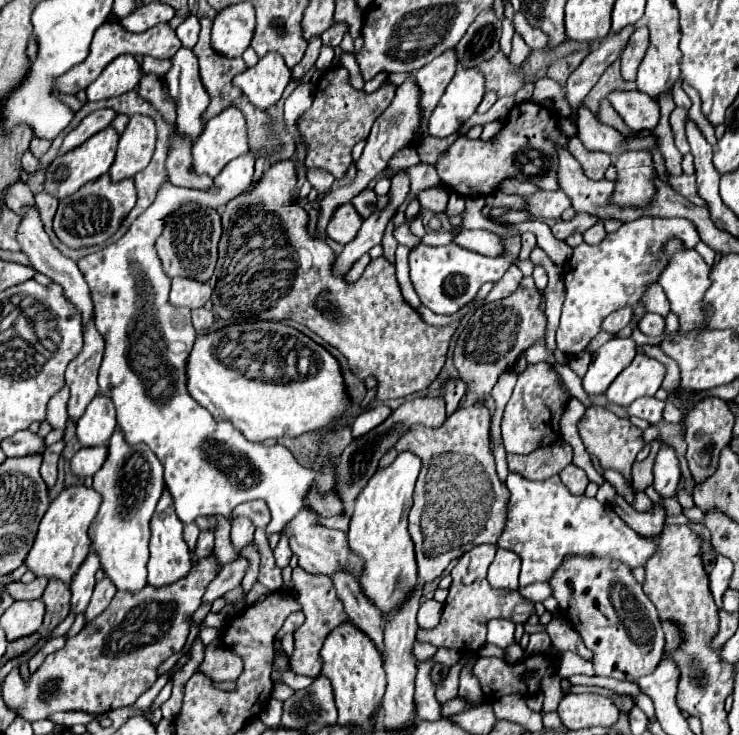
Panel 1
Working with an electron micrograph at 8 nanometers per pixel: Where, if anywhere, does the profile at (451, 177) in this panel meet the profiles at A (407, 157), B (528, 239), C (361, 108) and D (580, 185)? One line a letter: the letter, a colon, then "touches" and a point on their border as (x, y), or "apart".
A: apart
B: apart
C: apart
D: touches (557, 161)

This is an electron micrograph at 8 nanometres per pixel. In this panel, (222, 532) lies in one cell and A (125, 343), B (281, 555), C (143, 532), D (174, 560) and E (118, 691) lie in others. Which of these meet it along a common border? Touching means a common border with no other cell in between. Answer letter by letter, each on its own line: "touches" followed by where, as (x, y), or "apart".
A: touches (222, 515)
B: apart
C: apart
D: apart
E: touches (217, 557)

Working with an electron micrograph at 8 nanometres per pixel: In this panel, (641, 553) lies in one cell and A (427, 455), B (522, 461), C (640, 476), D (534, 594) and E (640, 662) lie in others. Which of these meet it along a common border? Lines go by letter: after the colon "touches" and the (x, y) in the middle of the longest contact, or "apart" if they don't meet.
A: touches (507, 513)
B: touches (532, 479)
C: apart
D: touches (533, 582)
E: touches (593, 556)

